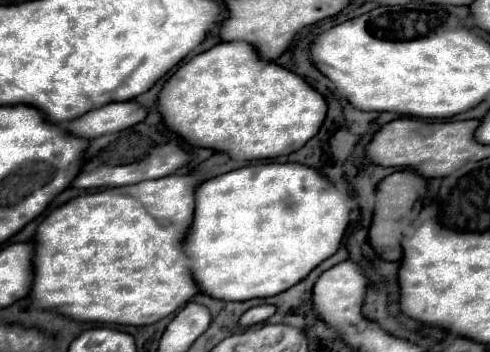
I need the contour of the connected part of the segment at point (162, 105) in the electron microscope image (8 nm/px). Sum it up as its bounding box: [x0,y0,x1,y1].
[157,42,327,160]

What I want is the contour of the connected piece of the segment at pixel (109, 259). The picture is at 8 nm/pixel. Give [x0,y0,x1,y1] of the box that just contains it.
[29,176,199,326]

